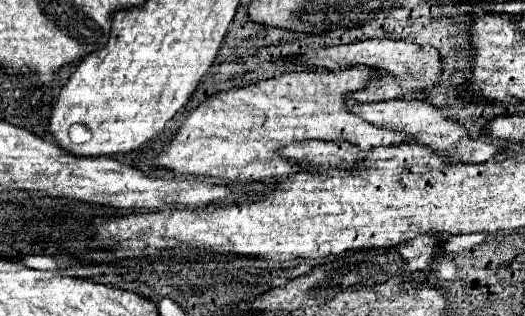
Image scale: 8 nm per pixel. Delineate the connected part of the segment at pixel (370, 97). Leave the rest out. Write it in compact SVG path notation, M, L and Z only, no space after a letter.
M368 39L358 41L350 45L338 45L338 47L326 47L326 49L312 49L318 55L318 61L314 65L326 65L326 63L362 63L374 69L374 79L360 91L348 93L350 99L358 103L378 103L378 101L390 101L390 99L414 99L420 97L422 91L428 91L438 79L440 79L440 55L432 47L420 47L406 41L392 41L392 39Z

